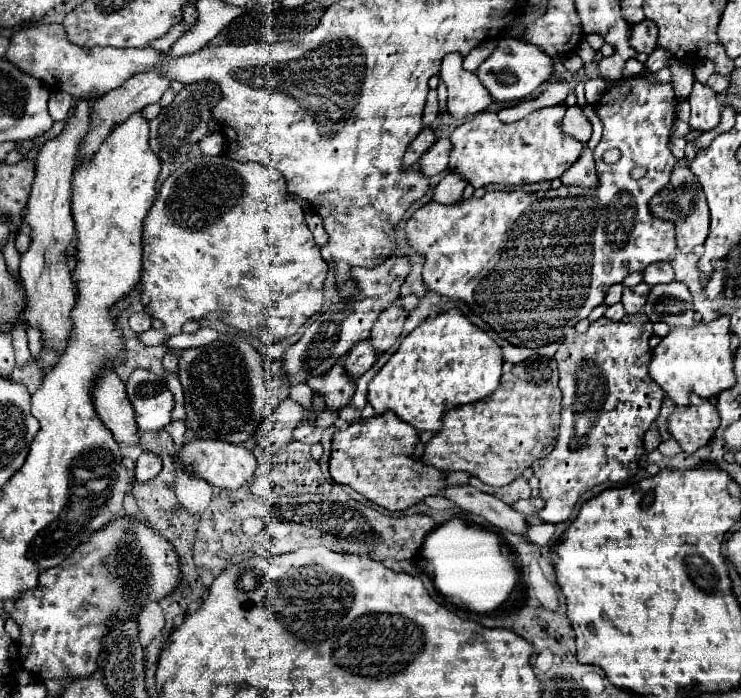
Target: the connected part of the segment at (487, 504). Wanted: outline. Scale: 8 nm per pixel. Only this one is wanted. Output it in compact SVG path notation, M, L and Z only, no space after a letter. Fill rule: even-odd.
M456 484L456 486L446 486L444 496L448 500L452 500L454 506L458 506L464 512L478 514L478 516L486 518L490 524L504 528L508 532L524 534L524 528L528 524L526 516L512 510L508 504L494 498L492 494L484 494L468 484L462 484L462 486Z

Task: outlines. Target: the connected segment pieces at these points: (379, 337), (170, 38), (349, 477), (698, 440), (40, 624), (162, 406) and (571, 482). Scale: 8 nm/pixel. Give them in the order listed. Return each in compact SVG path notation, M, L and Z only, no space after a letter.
M396 298L396 302L392 302L392 306L388 306L388 310L382 310L380 318L376 320L374 328L372 328L372 344L376 348L378 354L386 352L402 334L402 326L406 320L408 312L402 306L402 300Z
M178 23L174 28L171 28L167 34L165 34L162 38L158 38L150 44L152 48L157 51L168 50L170 46L185 32L185 28L182 23Z
M394 412L374 414L364 420L348 424L344 430L336 430L332 436L330 476L338 484L346 484L366 496L370 502L388 508L404 510L426 496L442 494L444 476L440 470L412 460L418 432L402 422Z
M692 394L688 406L676 406L668 416L668 432L688 454L708 444L716 426L720 424L718 410L708 402Z
M134 516L114 518L112 524L106 524L94 532L86 544L78 546L78 550L62 560L56 568L42 570L38 588L24 592L20 600L16 600L12 618L22 630L16 642L22 668L42 680L90 676L96 670L100 640L110 626L110 618L124 618L128 614L138 616L144 600L160 600L162 596L170 594L172 588L176 588L178 580L178 556L164 538L160 538L150 526L140 524Z
M136 368L126 382L126 392L136 414L138 430L160 430L170 424L174 398L164 378L150 370Z
M632 314L620 322L608 318L598 318L590 324L584 334L572 332L564 338L554 360L560 372L560 390L562 390L562 412L560 412L560 432L556 438L554 450L532 464L534 476L540 480L540 498L546 506L538 512L542 522L558 524L570 518L578 498L604 482L622 482L638 472L638 460L646 454L644 450L644 432L656 420L664 390L648 376L648 362L652 350L648 338L652 336L652 322L644 314Z

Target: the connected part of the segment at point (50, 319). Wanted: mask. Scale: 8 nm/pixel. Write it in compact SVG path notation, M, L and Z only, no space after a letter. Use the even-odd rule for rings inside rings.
M86 100L76 102L72 114L64 120L62 132L48 140L36 156L36 178L26 206L26 218L32 234L32 244L20 262L20 278L26 290L24 318L30 328L40 330L40 344L44 350L54 352L58 358L68 348L72 336L72 308L76 304L76 290L72 272L68 268L68 254L74 242L74 220L72 220L72 168L78 154L78 146L88 134L90 106Z

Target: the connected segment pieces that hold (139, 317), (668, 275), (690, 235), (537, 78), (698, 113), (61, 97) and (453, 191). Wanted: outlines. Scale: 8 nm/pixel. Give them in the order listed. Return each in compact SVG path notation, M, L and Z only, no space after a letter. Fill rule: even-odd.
M146 310L136 312L136 314L130 316L130 328L132 328L136 334L150 330L150 326L152 326L152 314L148 314Z
M656 262L656 264L650 264L642 274L644 274L644 282L646 282L648 286L666 284L666 282L672 282L672 280L674 280L674 272L672 272L670 262Z
M686 158L676 162L672 176L670 176L670 186L660 192L660 206L658 206L658 194L656 194L650 202L650 208L652 208L652 214L656 214L658 218L676 222L676 242L678 242L680 252L688 254L706 240L708 224L710 224L708 204L704 202L704 194L702 194L700 186L696 184L696 176L690 172Z
M506 38L500 40L498 48L480 64L476 76L496 102L506 102L528 98L544 80L548 80L550 72L552 72L552 58L544 54L544 50L532 46L530 42Z
M694 80L692 94L688 96L690 102L690 126L692 130L712 130L720 124L720 112L722 112L722 102L718 100L718 94Z
M52 92L50 96L50 102L48 102L48 108L50 108L50 116L54 120L64 120L68 116L68 110L72 106L72 96L66 94L66 92Z
M446 174L440 184L434 188L434 200L440 204L452 204L462 198L462 190L468 182L456 174Z

